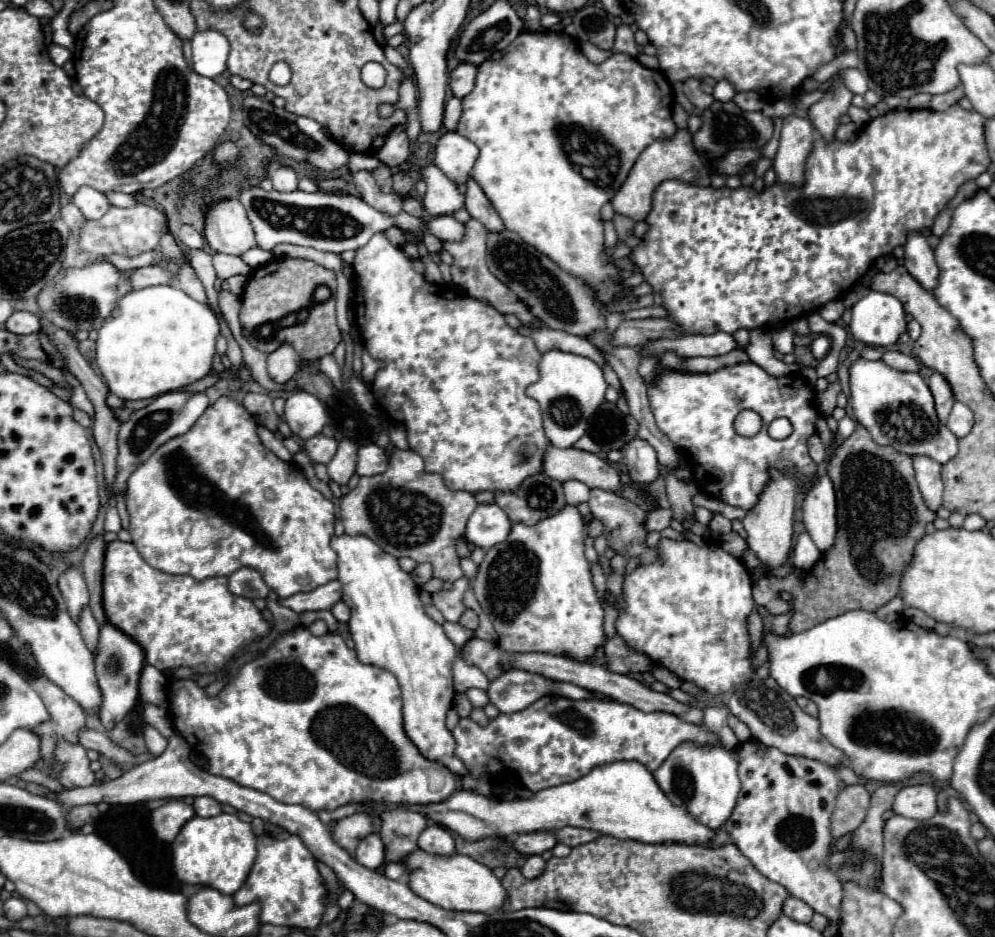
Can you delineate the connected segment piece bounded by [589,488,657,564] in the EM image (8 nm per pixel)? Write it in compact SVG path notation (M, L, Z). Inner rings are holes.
M593 488L591 498L589 498L589 508L595 518L605 522L605 532L609 534L609 546L615 552L623 552L629 558L639 558L641 564L649 564L657 558L657 548L647 548L647 544L645 544L647 532L643 530L643 522L645 522L647 512L643 512L639 506L635 506L633 502L629 502L627 498L623 498L619 494Z

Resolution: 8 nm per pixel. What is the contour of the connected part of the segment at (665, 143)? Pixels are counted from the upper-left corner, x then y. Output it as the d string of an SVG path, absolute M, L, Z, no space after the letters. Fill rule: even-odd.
M677 128L675 136L665 138L665 140L657 140L657 142L653 142L651 146L647 146L639 154L639 158L633 164L627 180L623 182L623 186L619 188L619 192L611 200L613 210L617 214L629 216L631 220L645 220L645 216L647 216L647 212L651 208L653 190L663 180L671 180L671 178L679 178L683 182L699 182L701 186L709 186L707 168L705 168L705 164L703 164L701 158L697 162L697 150L693 146L693 136L689 134L687 128Z

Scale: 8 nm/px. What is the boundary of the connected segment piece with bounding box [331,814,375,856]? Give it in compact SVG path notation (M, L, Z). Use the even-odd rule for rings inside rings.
M353 814L343 820L337 820L335 826L331 828L331 834L337 844L341 844L351 856L355 854L355 848L361 838L369 836L375 832L373 820L369 814Z

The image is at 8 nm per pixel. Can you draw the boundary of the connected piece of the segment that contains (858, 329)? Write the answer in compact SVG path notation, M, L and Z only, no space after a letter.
M867 290L861 300L851 308L853 318L849 324L849 330L853 334L855 340L861 340L869 346L891 346L899 340L899 336L905 332L907 322L905 322L905 312L903 306L897 298L893 298L891 294L885 292L877 292L877 290Z

